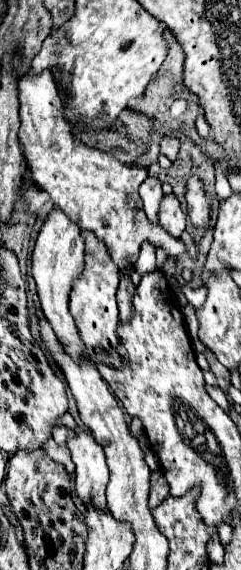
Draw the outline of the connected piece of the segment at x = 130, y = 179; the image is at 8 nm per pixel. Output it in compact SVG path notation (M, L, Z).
M29 67L27 73L17 79L17 85L21 101L19 141L33 181L49 193L51 201L63 209L67 217L79 223L81 229L93 231L97 239L107 245L119 269L135 265L139 247L149 235L149 227L157 227L143 213L143 203L137 193L141 181L147 177L147 169L123 165L113 155L91 149L73 135L71 123L63 115L63 103L57 95L51 69L37 75Z

